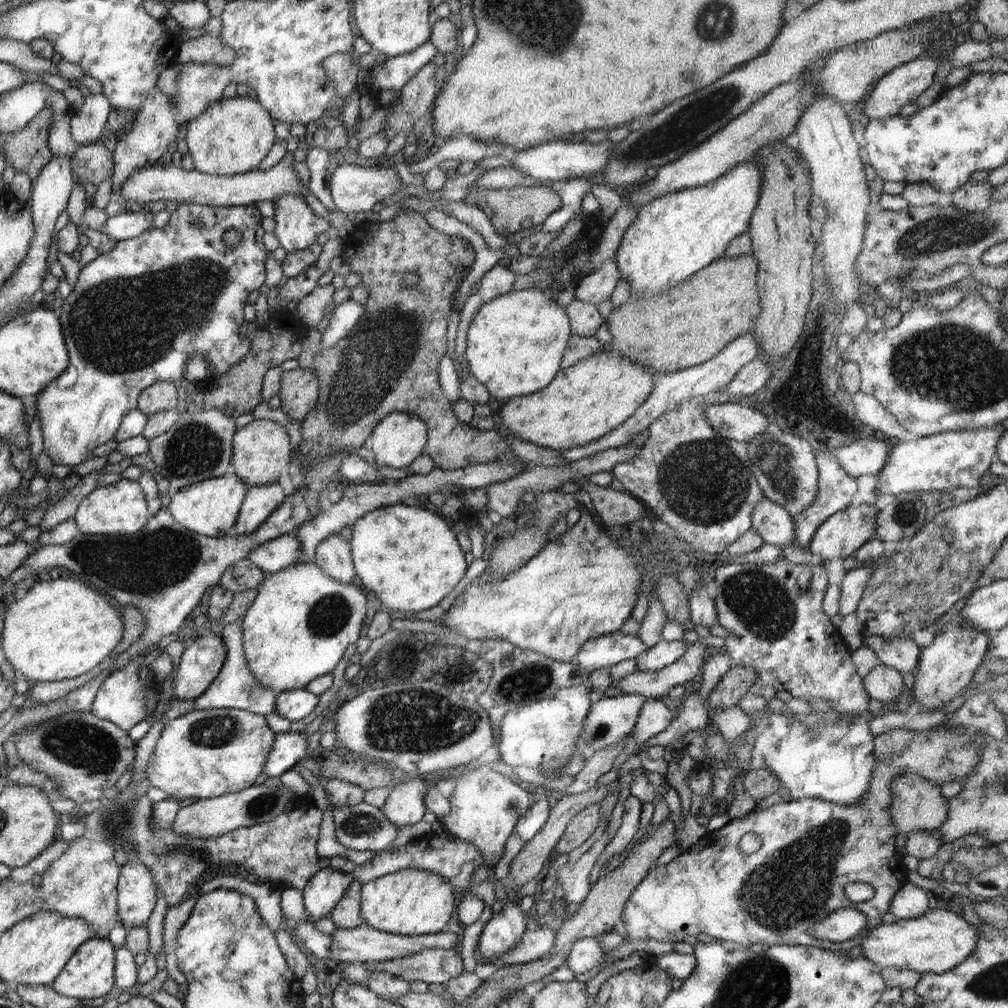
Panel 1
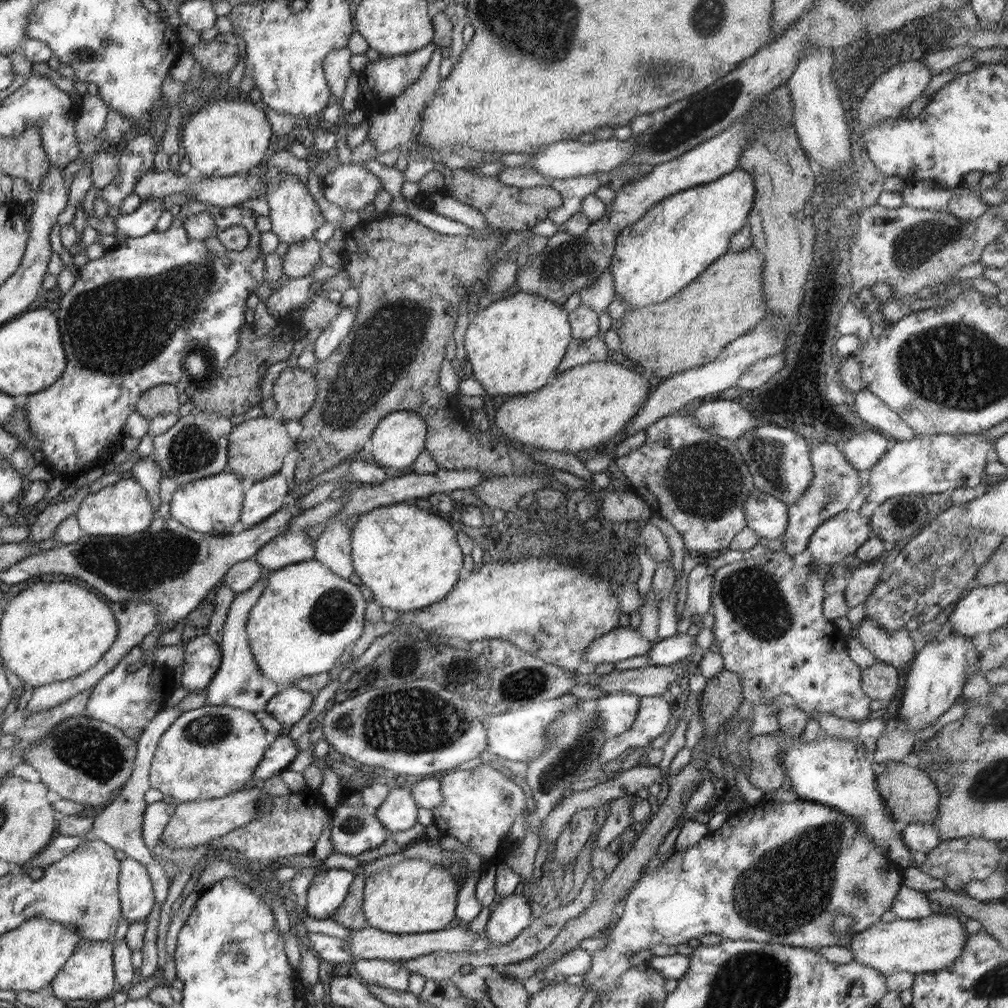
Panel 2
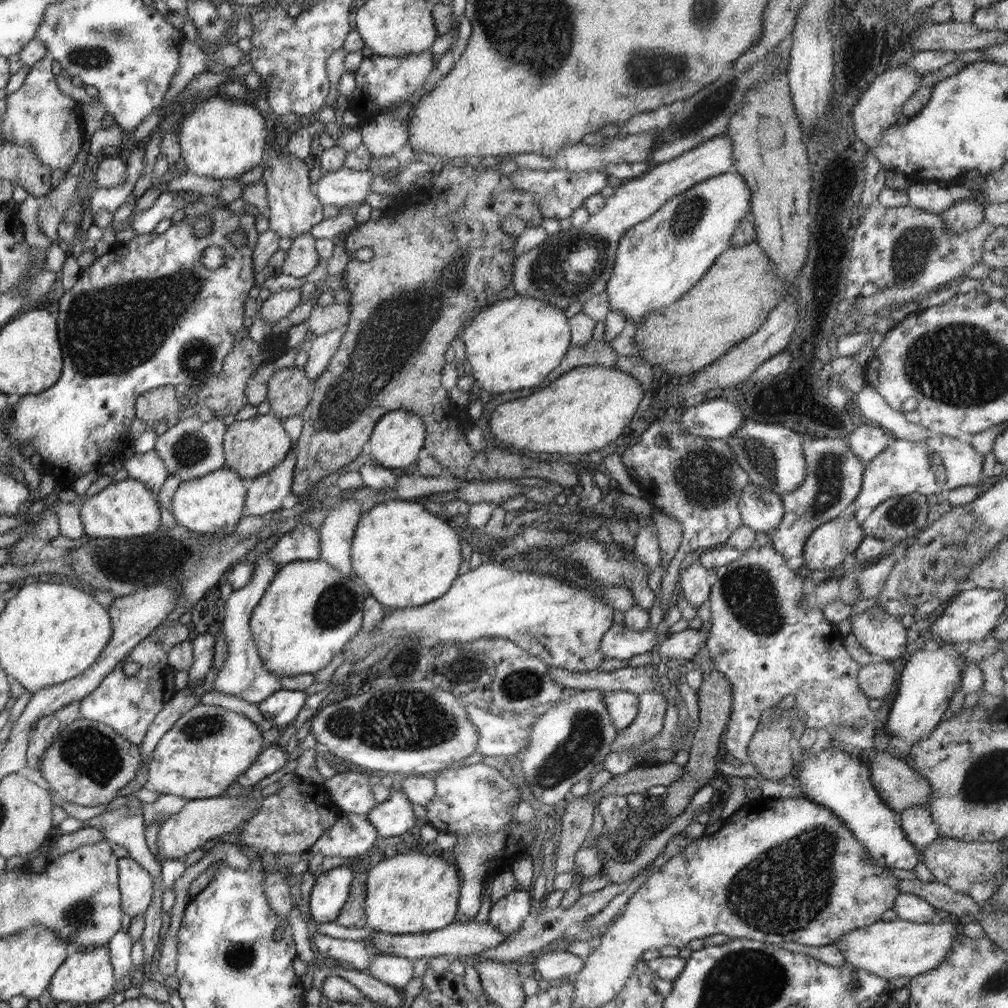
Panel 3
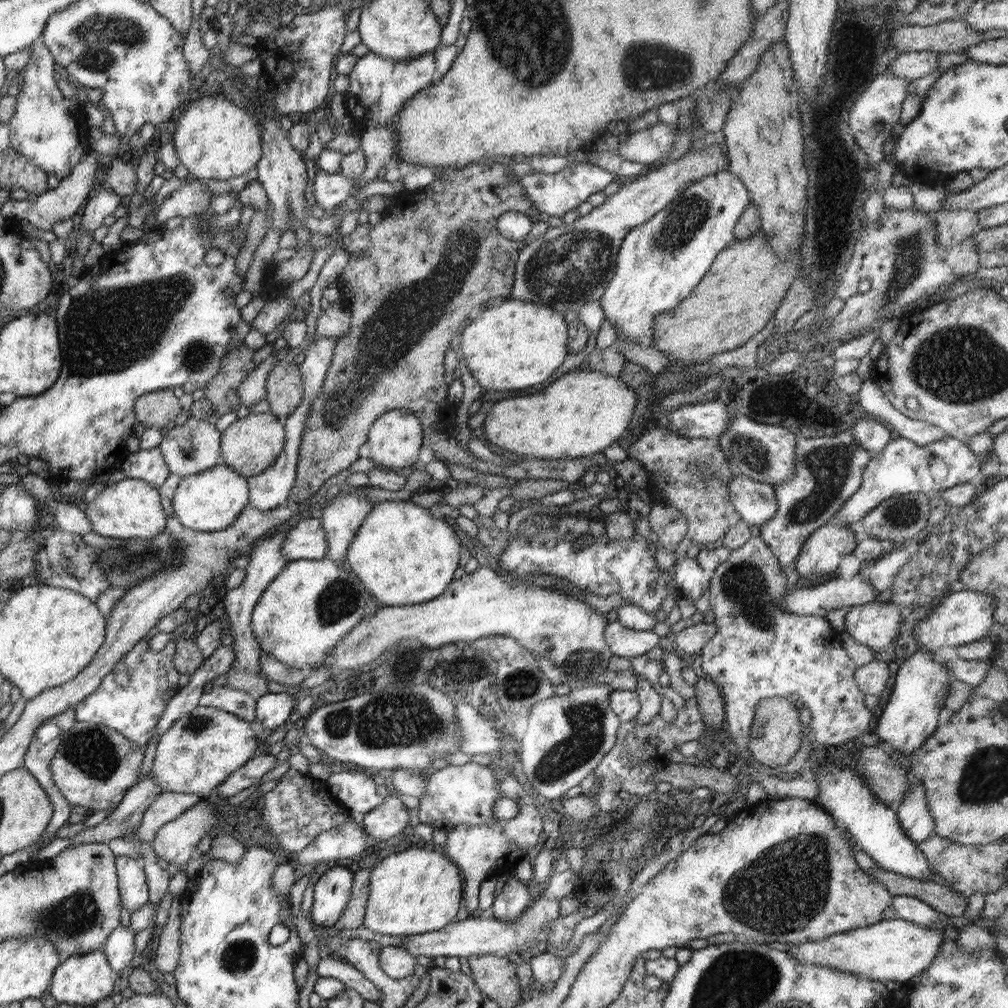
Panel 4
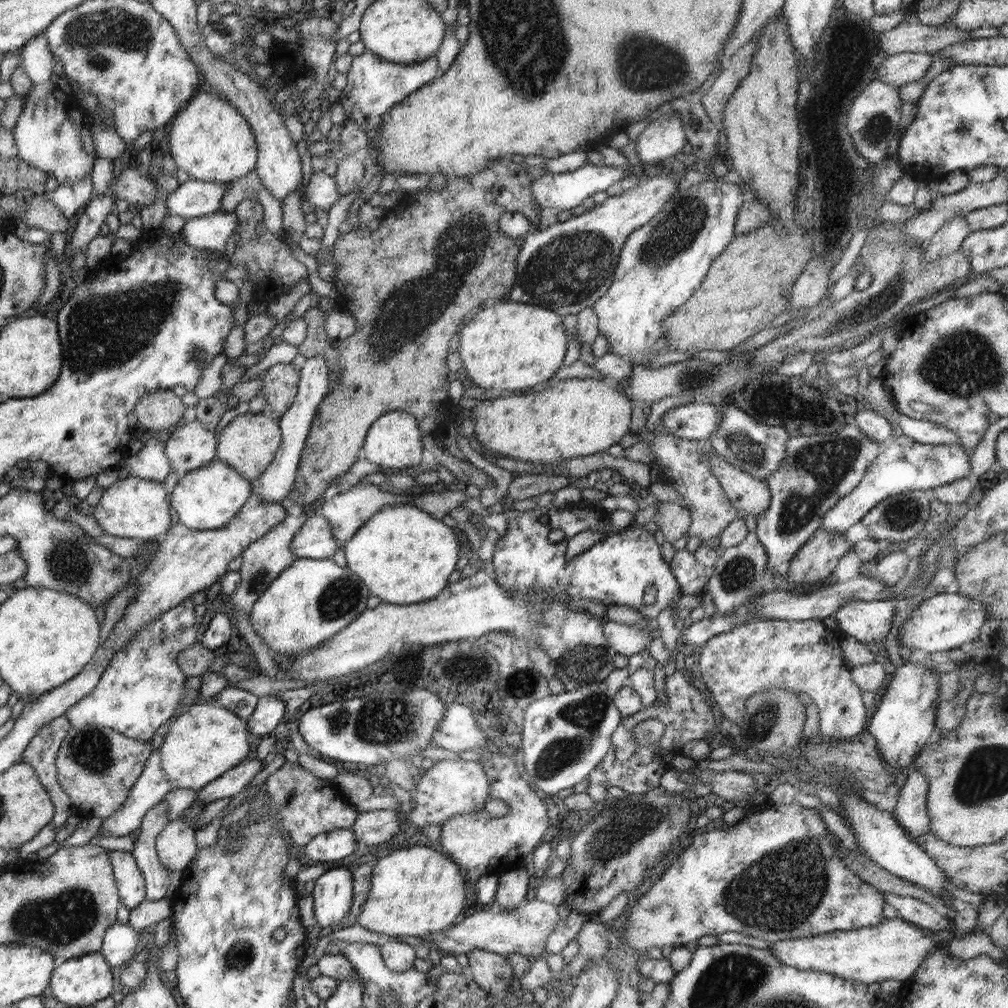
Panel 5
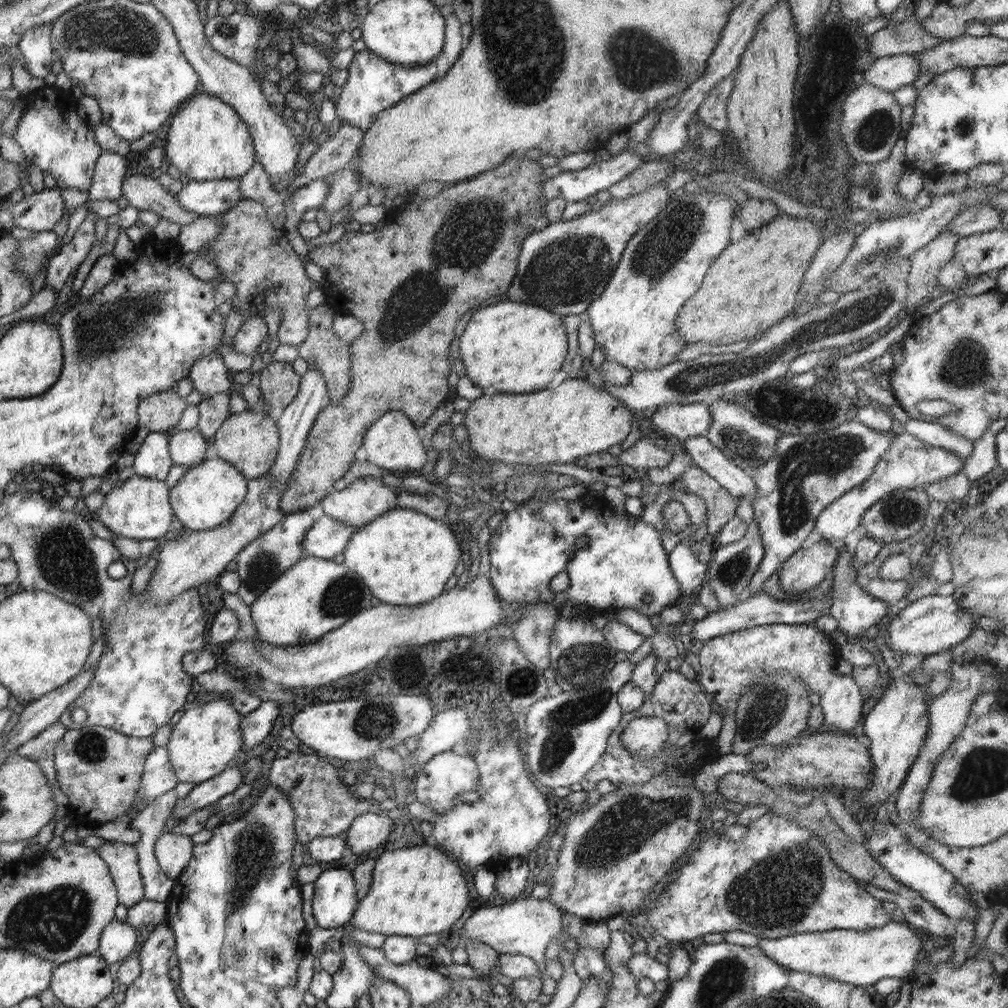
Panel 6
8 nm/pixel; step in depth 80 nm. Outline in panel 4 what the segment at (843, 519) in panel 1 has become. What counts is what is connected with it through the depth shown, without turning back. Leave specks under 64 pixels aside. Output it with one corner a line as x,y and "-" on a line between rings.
828,522
817,528
806,539
792,567
796,568
796,572
801,576
802,581
810,581
810,583
836,575
836,569
840,564
840,560
846,554
853,554
857,544
856,537
854,537
854,533
852,533
852,529
850,529
848,524

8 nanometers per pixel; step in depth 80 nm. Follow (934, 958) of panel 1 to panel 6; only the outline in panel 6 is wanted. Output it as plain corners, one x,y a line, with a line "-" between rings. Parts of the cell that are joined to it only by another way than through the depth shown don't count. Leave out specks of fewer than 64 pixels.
890,921
882,928
870,930
829,930
805,932
775,939
760,939
757,946
776,964
814,976
826,976
854,986
876,984
883,978
904,979
913,969
922,948
914,928
899,921

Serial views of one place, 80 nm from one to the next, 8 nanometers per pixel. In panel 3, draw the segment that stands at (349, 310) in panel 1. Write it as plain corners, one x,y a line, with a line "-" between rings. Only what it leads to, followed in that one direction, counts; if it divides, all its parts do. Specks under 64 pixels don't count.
346,324
339,328
339,330
332,330
316,337
316,339
311,341
310,346
306,348
308,360
302,368
306,372
306,376
309,376
309,379
314,383
326,370
330,359
339,347
345,330

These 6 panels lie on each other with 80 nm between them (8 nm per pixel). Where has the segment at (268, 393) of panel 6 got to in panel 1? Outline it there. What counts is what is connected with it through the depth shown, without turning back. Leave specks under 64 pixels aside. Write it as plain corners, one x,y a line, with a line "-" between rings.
299,367
282,371
280,382
280,410
292,421
302,420
318,405
319,380
312,370

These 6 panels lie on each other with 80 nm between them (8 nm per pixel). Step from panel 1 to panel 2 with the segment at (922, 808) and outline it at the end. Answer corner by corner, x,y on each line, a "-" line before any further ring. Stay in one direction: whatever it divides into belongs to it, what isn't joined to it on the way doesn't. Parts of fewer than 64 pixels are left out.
888,762
884,772
877,775
876,784
879,795
884,800
883,803
889,814
892,814
899,826
907,825
914,821
933,824
937,815
940,797
935,782
927,772
902,762

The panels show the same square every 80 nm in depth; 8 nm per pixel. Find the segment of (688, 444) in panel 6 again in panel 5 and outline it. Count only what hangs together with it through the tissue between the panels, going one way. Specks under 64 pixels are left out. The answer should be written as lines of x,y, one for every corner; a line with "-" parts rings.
718,453
706,455
709,455
709,467
713,475
726,491
734,508
742,509
755,517
768,508
770,491
764,480
740,470

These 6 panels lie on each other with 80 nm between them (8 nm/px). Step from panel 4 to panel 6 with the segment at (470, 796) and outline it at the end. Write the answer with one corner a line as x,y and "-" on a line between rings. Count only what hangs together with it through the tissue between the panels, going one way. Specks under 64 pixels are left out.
452,751
442,752
442,754
435,755
426,765
418,769
418,773
414,776
416,782
414,792
418,801
426,803
435,813
443,813
458,803
464,803
456,798
457,794
467,790
477,791
478,777
479,770
472,756
458,756

